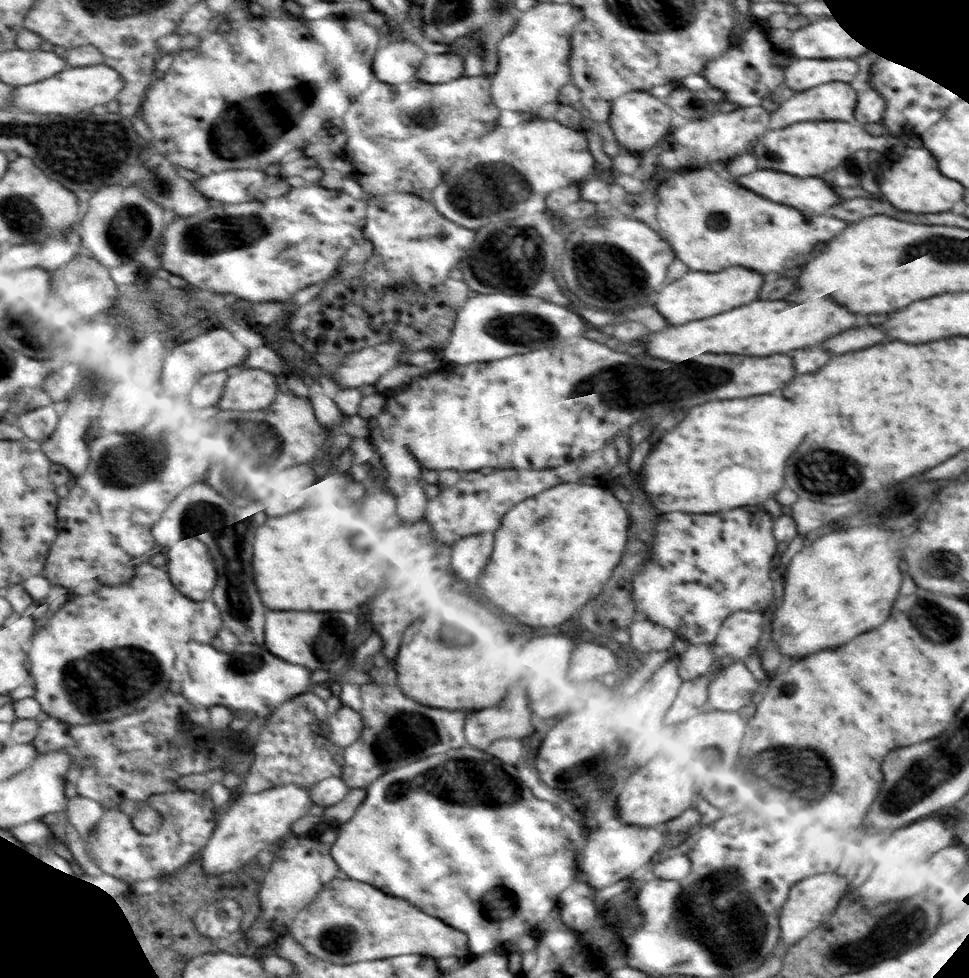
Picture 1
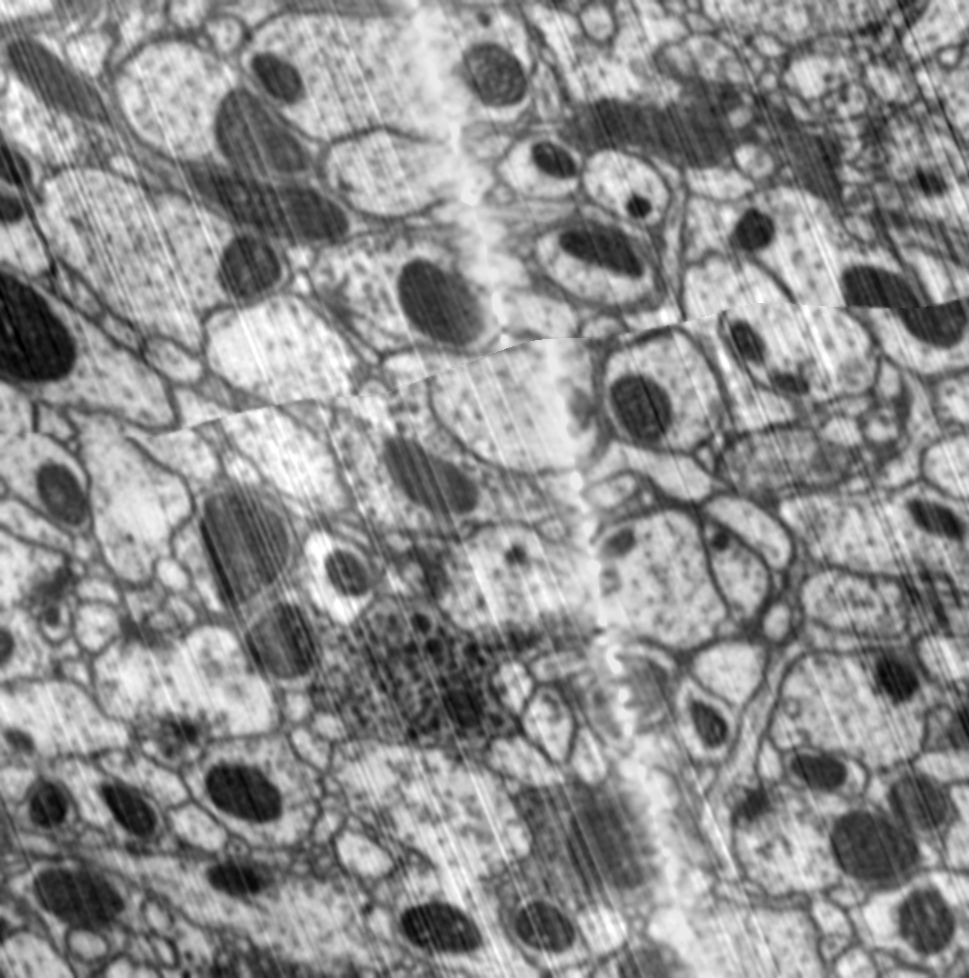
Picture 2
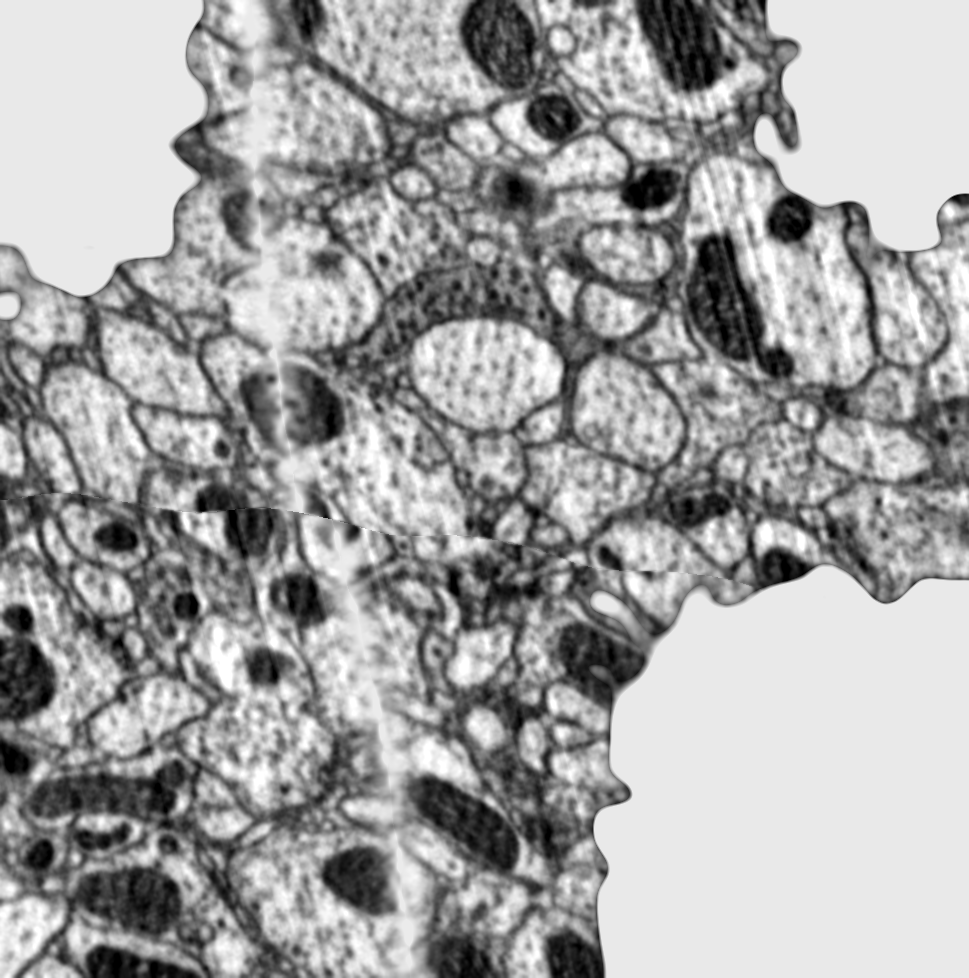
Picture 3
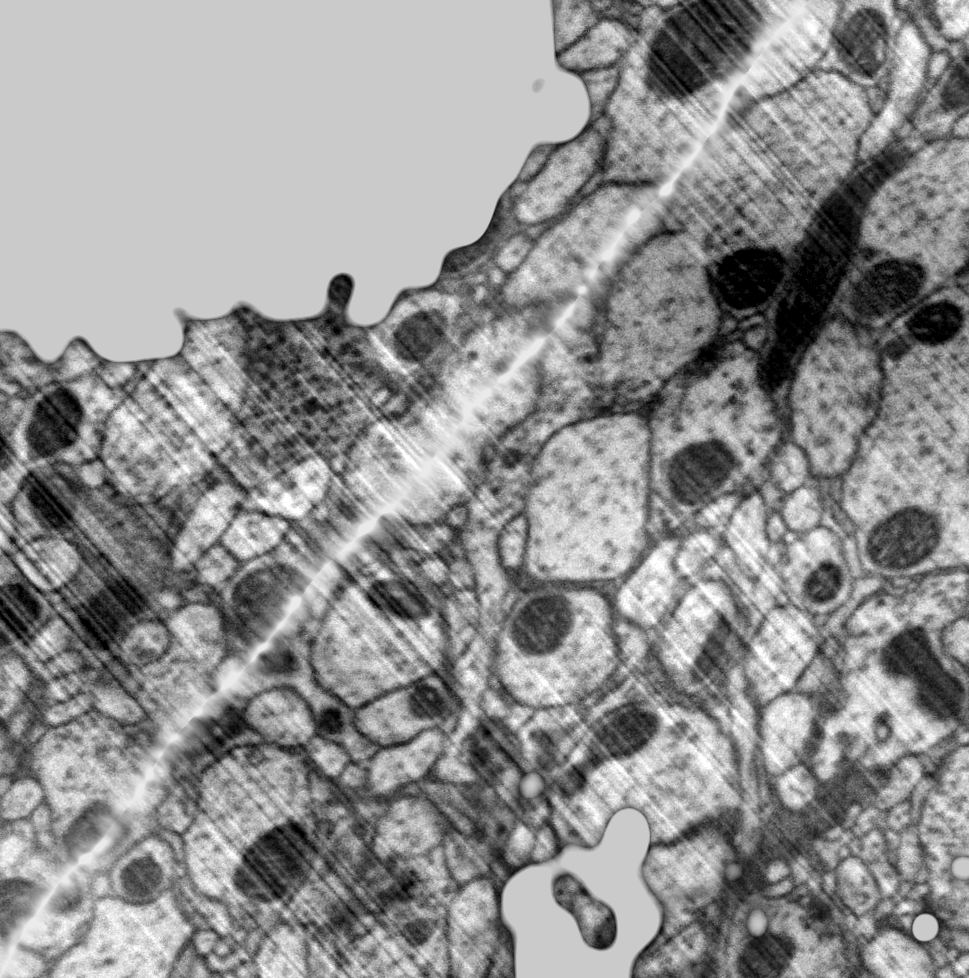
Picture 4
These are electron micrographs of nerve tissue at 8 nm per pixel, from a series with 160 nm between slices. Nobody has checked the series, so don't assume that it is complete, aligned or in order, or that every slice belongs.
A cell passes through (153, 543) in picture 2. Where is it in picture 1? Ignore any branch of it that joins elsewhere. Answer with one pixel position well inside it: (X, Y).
(708, 223)

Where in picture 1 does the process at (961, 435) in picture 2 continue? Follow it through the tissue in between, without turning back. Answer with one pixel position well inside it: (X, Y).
(249, 822)

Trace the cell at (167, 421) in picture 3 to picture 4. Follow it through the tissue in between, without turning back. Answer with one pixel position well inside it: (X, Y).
(568, 167)

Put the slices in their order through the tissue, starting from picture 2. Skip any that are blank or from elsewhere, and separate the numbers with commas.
2, 4, 1, 3

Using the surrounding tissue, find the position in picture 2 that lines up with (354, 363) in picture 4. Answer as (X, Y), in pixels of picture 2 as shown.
(380, 630)

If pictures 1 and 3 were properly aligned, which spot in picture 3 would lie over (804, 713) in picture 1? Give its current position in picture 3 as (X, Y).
(448, 82)

